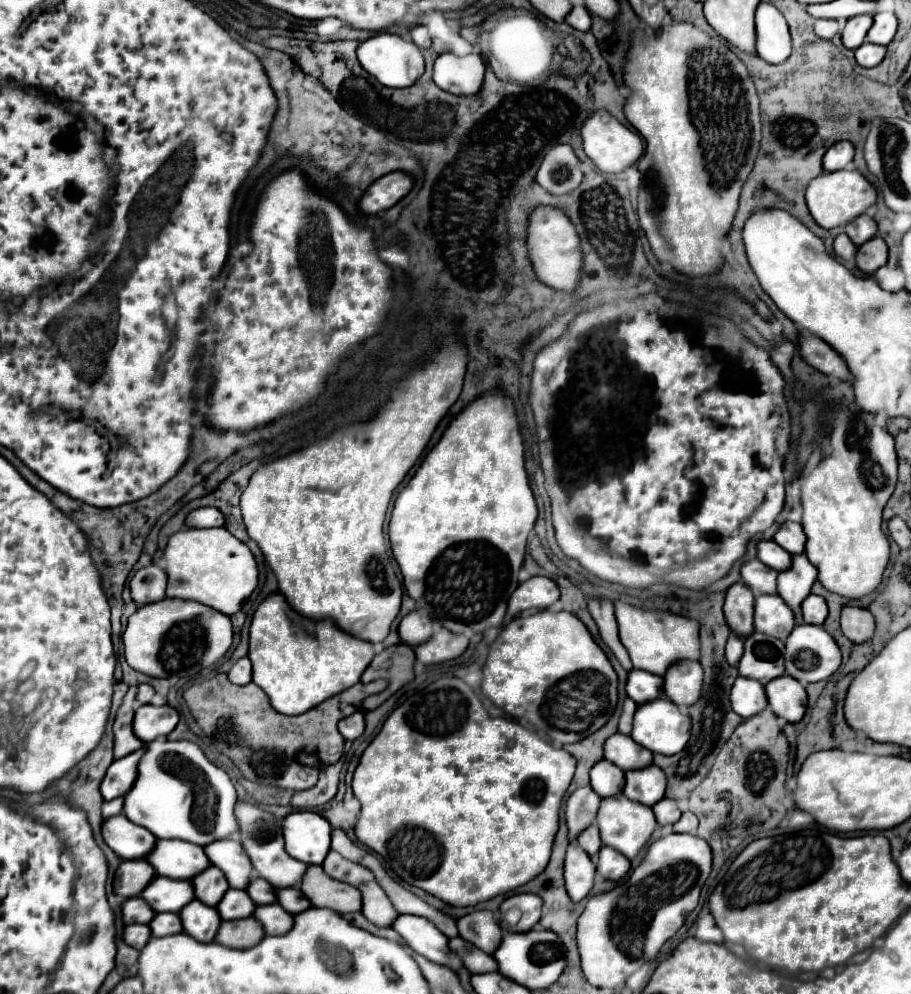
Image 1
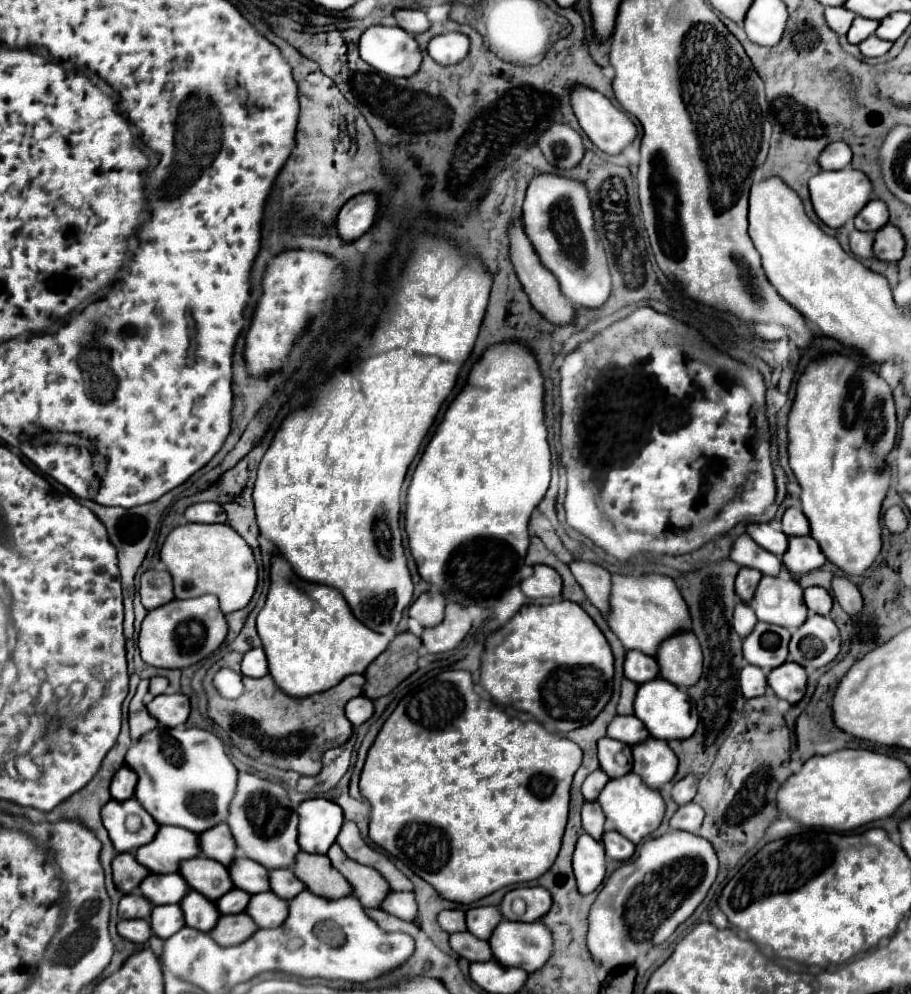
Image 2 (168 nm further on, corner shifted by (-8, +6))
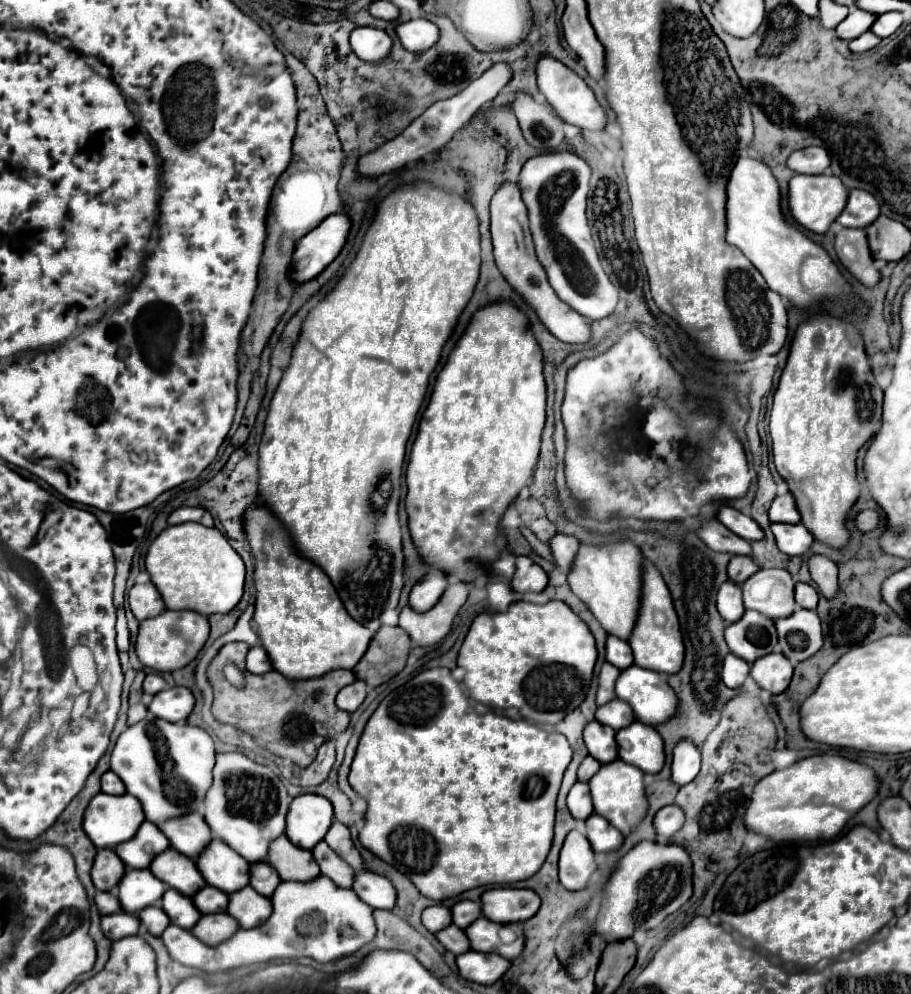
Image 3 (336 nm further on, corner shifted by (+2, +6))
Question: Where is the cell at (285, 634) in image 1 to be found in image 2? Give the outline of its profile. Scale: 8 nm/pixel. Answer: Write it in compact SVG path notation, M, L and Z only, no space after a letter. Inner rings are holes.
M281 555L273 557L271 563L271 587L267 593L265 607L257 615L257 633L267 655L269 675L275 679L275 685L291 697L307 697L313 693L321 693L339 685L347 675L365 673L369 663L377 659L377 655L383 653L389 645L389 639L385 635L371 631L353 617L351 609L347 607L343 595L337 589L303 581L295 575L291 565Z

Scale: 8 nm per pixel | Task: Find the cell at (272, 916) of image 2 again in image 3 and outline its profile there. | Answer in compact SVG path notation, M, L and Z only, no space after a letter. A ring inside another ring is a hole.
M243 887L241 891L235 891L229 895L229 907L227 913L239 923L243 929L251 929L261 925L271 915L271 899L257 895L253 887Z

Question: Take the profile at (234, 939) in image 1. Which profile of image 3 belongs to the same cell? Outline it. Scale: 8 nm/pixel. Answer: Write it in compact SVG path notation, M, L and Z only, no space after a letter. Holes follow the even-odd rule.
M213 913L213 915L201 915L201 919L191 929L191 933L205 945L213 947L213 945L219 945L225 939L229 939L233 935L233 931L237 931L237 929L239 929L239 925L235 923L235 919L231 915Z

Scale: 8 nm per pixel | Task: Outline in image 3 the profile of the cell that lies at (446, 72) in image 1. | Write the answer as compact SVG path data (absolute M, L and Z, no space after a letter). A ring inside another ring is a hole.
M411 19L405 23L399 23L395 27L395 33L401 41L401 45L409 51L425 51L439 39L439 29L427 21L427 19Z

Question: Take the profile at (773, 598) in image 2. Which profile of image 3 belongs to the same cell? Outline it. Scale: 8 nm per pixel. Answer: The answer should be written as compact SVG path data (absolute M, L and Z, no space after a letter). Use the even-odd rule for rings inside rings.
M759 569L743 585L745 609L755 609L769 619L781 619L795 611L795 581L785 569Z

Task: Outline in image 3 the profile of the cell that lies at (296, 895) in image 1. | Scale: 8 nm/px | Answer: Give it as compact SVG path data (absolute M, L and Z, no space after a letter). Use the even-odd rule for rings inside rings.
M261 861L261 863L251 863L249 885L251 885L257 893L261 893L261 895L265 895L265 897L271 897L273 891L275 891L275 887L277 887L279 883L281 883L281 879L279 879L277 871L275 871L269 863L265 863L265 861Z

